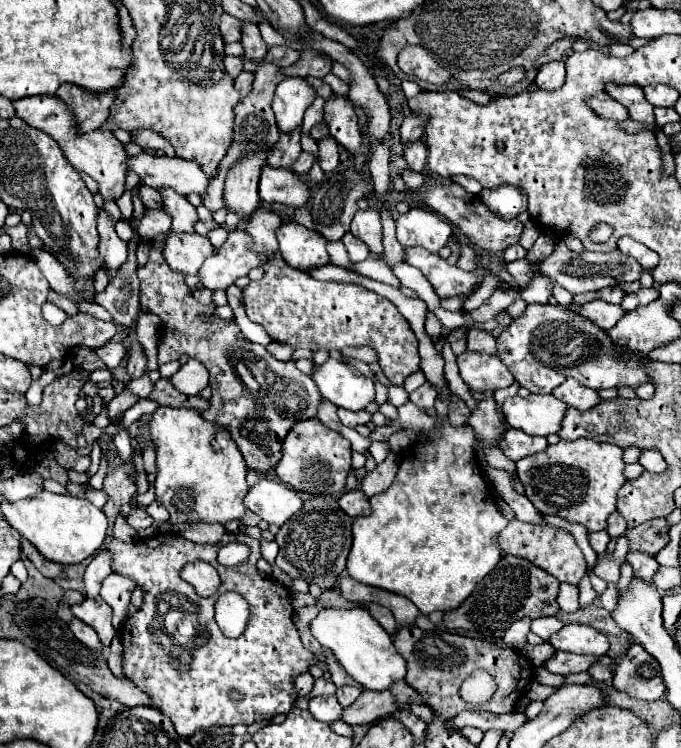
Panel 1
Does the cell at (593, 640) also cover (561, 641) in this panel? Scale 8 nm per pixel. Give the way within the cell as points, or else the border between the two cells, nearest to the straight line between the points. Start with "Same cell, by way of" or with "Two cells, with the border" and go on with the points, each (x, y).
Same cell, by way of (584, 645)

